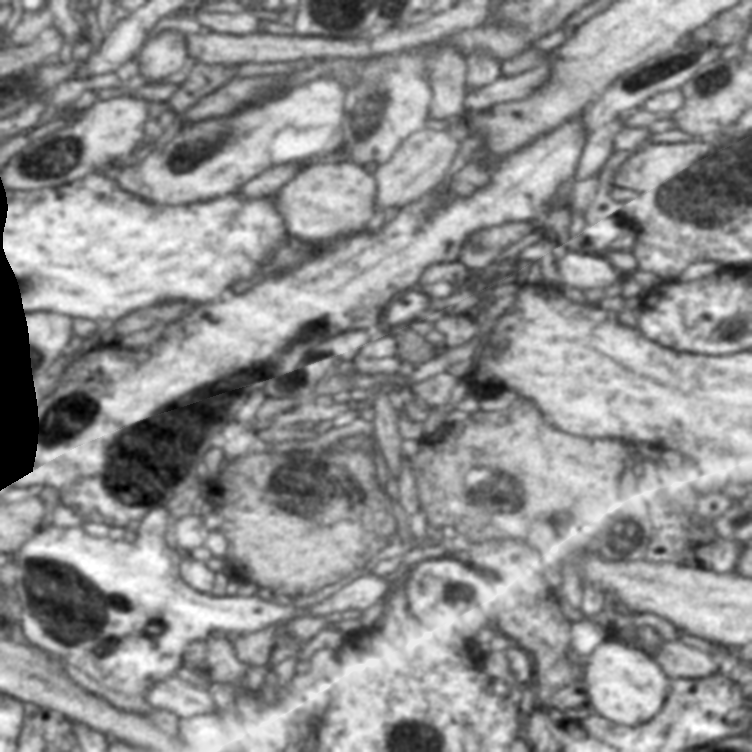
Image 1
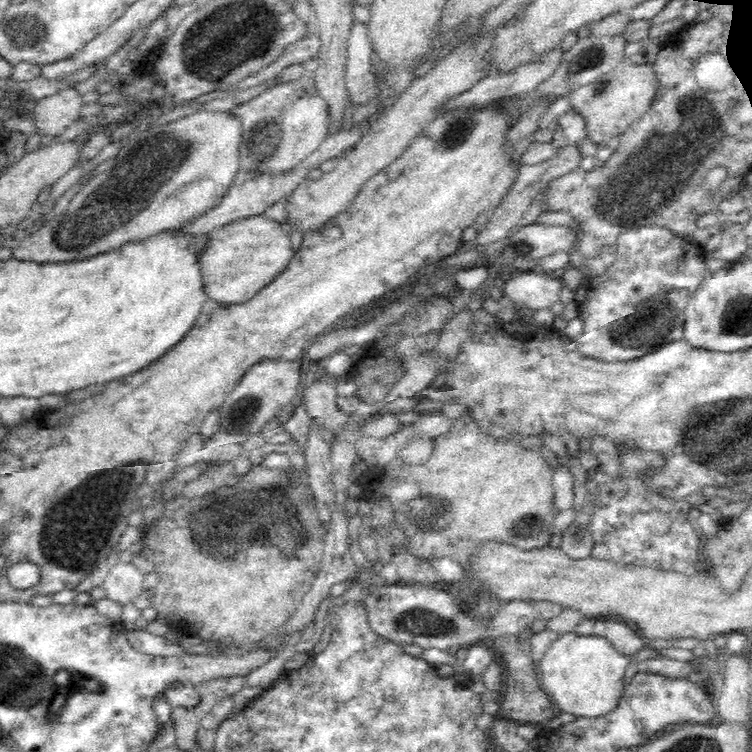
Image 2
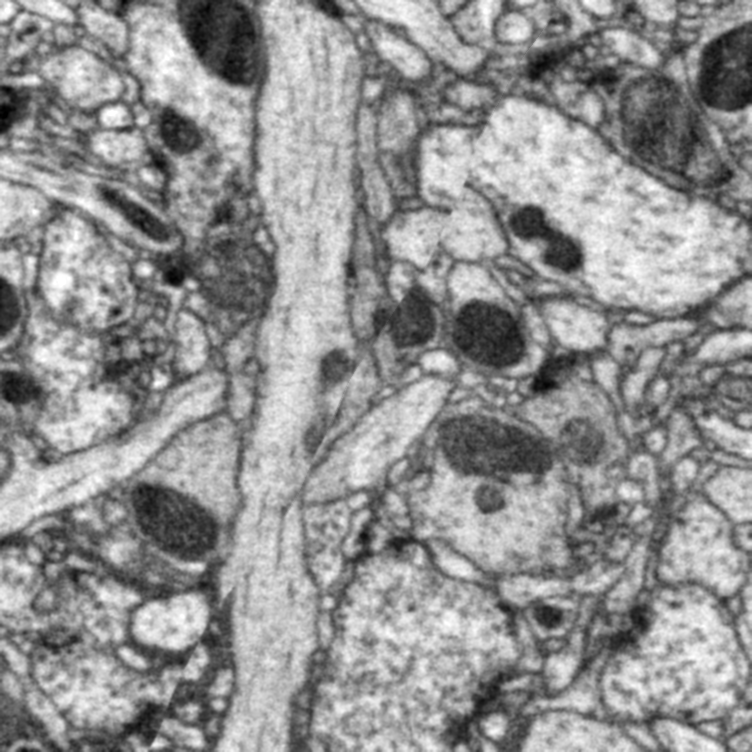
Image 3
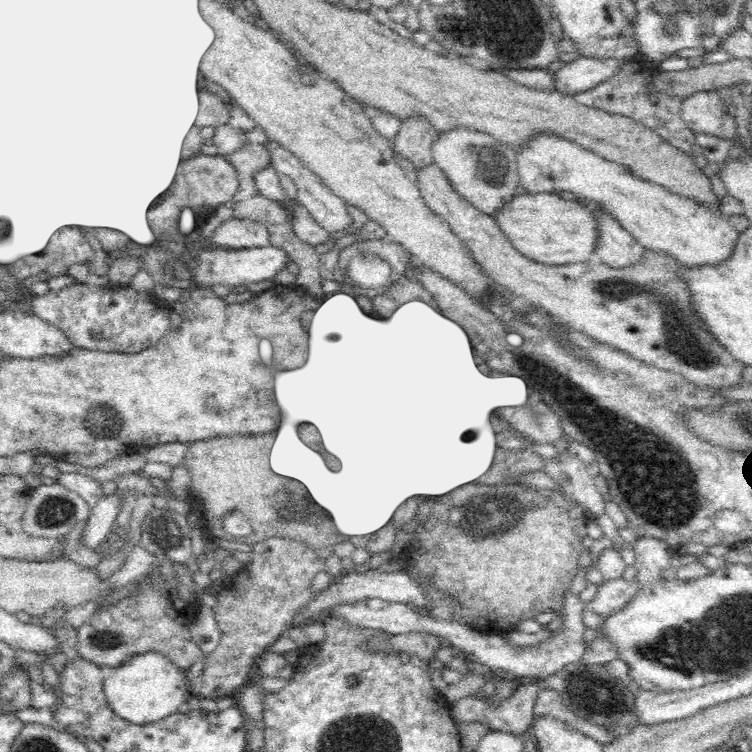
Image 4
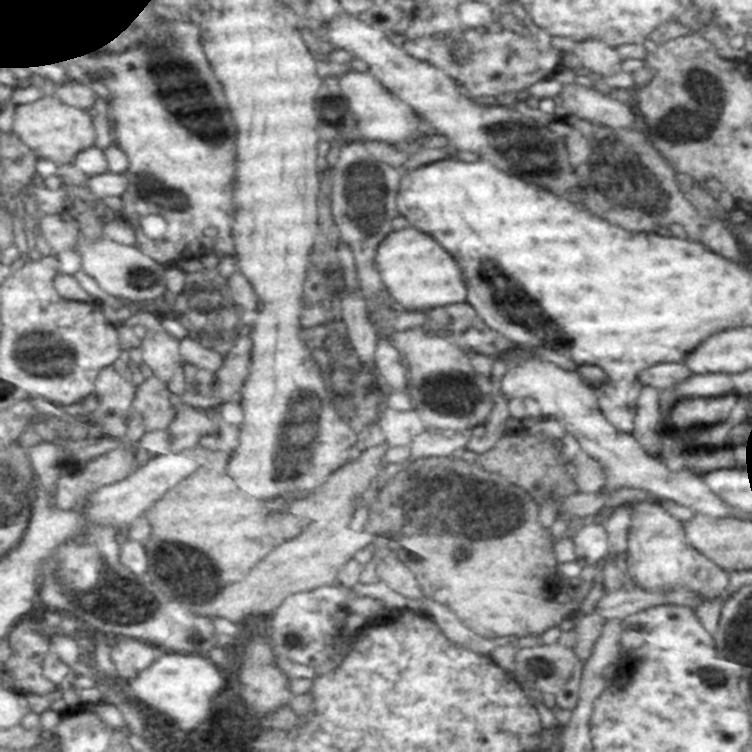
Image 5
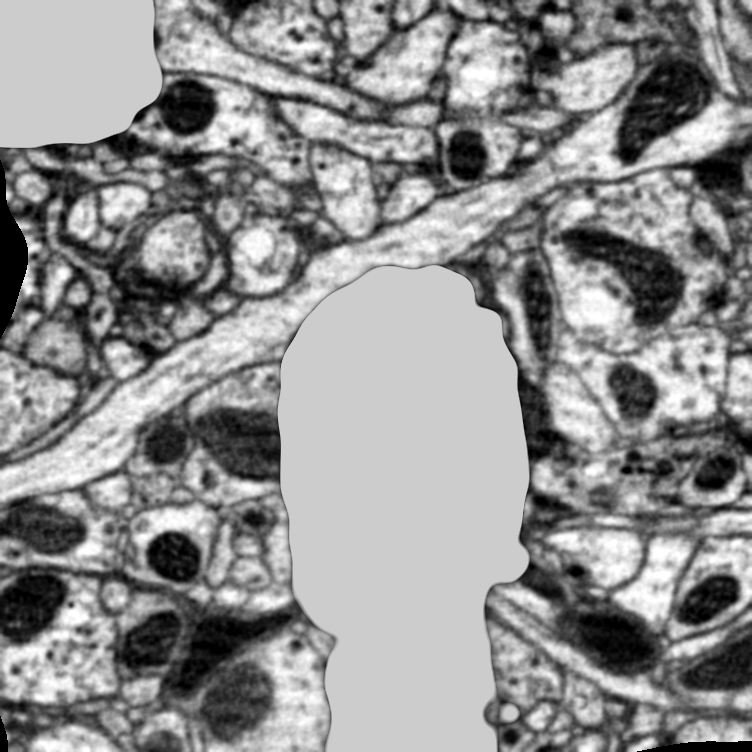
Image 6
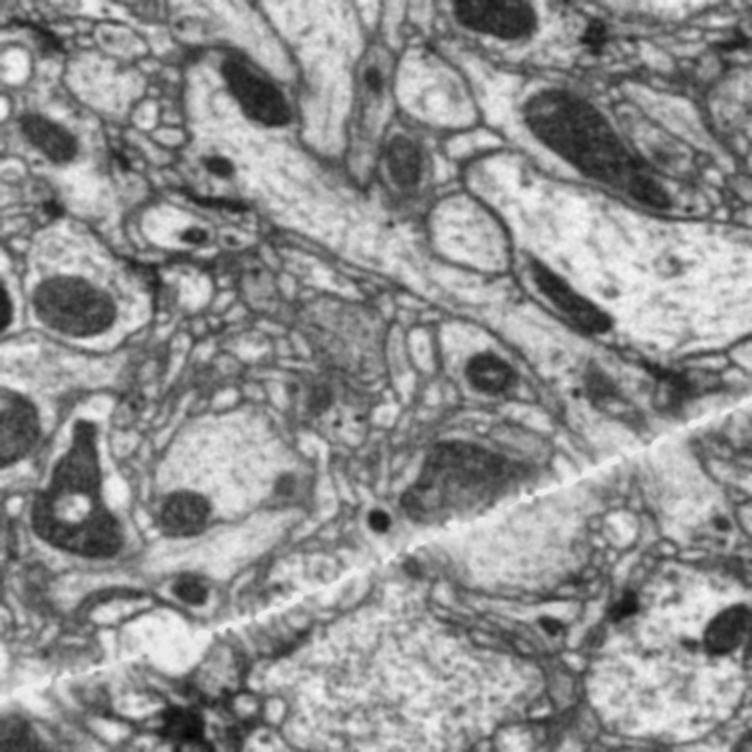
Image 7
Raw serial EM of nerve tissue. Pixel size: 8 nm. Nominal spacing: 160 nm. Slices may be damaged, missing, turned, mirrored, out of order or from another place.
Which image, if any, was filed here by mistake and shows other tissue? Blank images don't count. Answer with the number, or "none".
6

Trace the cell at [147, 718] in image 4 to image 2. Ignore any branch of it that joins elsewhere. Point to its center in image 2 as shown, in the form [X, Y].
[583, 675]

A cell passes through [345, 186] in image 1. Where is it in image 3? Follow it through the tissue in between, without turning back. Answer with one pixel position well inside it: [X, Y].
[461, 221]

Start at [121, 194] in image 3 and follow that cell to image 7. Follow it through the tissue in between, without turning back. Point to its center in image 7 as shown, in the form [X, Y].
[166, 228]

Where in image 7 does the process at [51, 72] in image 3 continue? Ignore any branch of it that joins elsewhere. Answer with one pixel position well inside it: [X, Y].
[112, 88]

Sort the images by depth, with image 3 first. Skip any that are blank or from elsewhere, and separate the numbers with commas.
3, 5, 7, 2, 1, 4

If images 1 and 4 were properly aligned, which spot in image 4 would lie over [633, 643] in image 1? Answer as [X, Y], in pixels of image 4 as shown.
[146, 630]

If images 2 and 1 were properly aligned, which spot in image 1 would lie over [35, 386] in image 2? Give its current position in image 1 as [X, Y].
[125, 305]

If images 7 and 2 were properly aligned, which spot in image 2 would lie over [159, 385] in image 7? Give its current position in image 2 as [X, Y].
[559, 400]

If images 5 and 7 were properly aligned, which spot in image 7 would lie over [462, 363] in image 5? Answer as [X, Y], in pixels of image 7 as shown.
[489, 332]

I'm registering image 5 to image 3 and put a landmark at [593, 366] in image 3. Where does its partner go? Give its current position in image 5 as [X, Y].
[551, 409]

